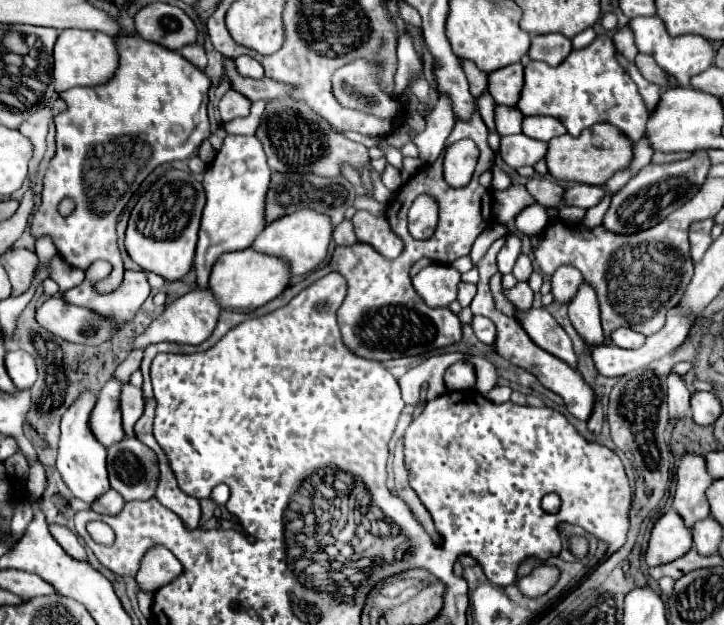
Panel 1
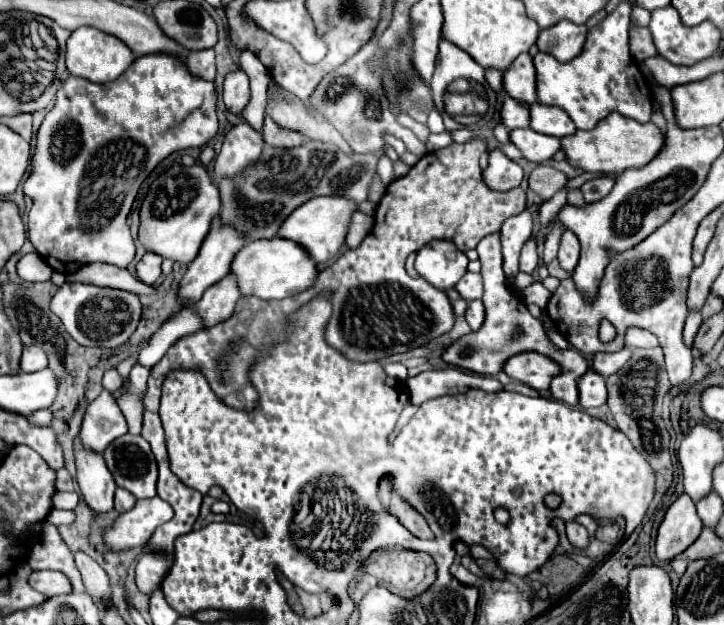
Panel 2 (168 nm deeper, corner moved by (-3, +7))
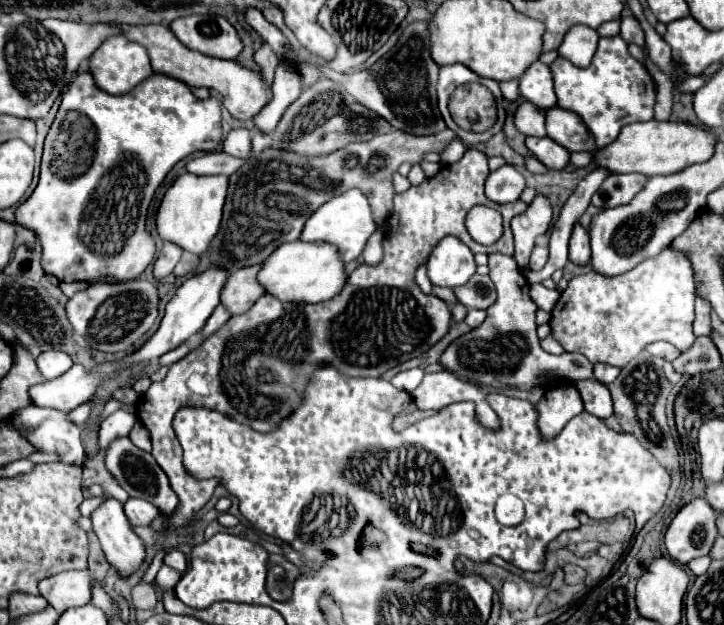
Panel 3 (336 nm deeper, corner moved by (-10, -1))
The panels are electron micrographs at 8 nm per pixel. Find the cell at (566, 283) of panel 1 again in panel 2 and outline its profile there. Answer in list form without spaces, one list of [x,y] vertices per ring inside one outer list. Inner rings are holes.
[[[565,229],[561,235],[561,245],[559,245],[559,263],[563,269],[573,273],[577,261],[579,261],[579,239],[573,231]]]

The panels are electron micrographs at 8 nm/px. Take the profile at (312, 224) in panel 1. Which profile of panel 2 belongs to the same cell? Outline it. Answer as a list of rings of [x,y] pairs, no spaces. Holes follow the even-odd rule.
[[[341,195],[309,199],[305,205],[297,207],[285,219],[285,223],[279,229],[279,237],[285,237],[285,239],[299,243],[303,249],[307,249],[307,253],[317,263],[325,263],[325,261],[333,259],[341,251],[341,247],[345,245],[345,235],[351,225],[351,215],[355,211],[357,211],[357,203],[347,197],[341,197]]]

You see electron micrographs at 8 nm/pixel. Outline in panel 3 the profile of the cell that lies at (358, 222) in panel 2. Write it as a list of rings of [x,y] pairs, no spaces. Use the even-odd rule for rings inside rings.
[[[376,229],[376,233],[372,233],[372,237],[368,239],[366,249],[362,253],[366,263],[378,263],[382,259],[382,237],[384,237],[382,229]]]

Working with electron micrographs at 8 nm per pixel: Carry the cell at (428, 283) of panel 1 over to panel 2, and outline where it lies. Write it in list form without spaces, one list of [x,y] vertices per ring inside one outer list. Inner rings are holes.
[[[433,239],[423,249],[417,251],[415,269],[427,283],[431,283],[441,291],[447,291],[465,275],[467,263],[469,259],[465,257],[463,251],[455,247],[453,241]]]

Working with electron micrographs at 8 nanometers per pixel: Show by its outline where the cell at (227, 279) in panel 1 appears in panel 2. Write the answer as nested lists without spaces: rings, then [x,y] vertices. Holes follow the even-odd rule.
[[[281,237],[249,241],[237,253],[237,259],[233,259],[231,271],[237,275],[239,289],[243,295],[255,295],[261,299],[285,299],[285,297],[297,295],[309,289],[315,283],[319,273],[315,261],[309,257],[309,253],[301,245]]]

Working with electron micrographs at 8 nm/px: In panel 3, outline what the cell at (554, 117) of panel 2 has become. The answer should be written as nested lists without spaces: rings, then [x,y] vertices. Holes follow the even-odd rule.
[[[552,107],[546,111],[546,133],[558,145],[570,151],[592,151],[596,149],[592,133],[586,129],[584,121],[566,109]]]

